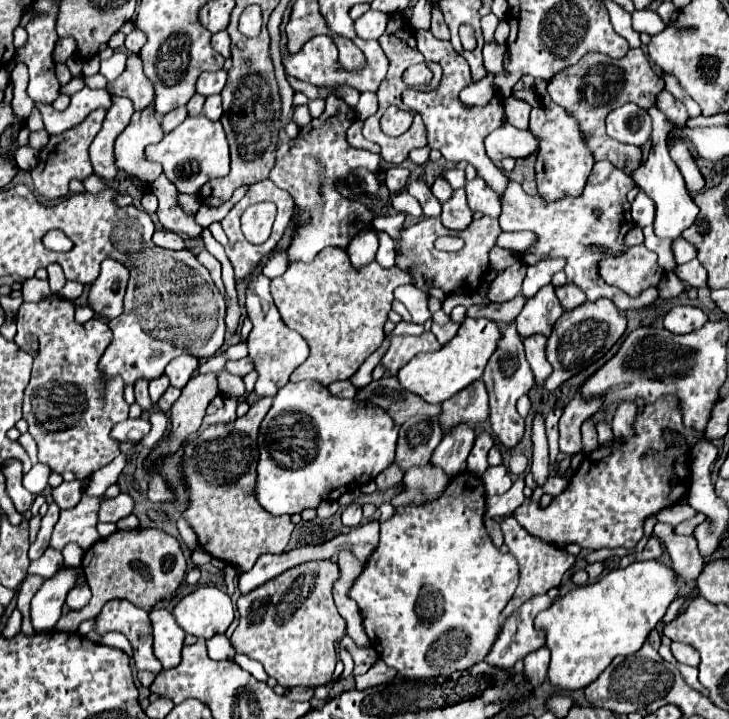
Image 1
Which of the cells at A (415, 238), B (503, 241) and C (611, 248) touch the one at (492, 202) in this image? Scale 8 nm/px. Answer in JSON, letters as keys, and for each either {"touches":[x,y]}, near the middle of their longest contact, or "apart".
{"A":{"touches":[490,216]},"B":"apart","C":{"touches":[501,206]}}

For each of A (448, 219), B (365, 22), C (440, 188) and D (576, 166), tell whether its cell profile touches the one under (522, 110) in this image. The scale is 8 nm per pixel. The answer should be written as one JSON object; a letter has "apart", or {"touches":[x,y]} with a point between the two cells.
{"A":"apart","B":"apart","C":"apart","D":{"touches":[527,103]}}

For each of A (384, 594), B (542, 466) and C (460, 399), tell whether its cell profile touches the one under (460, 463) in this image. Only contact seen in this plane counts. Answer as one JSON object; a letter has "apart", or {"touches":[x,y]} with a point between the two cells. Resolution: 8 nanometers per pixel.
{"A":{"touches":[457,473]},"B":"apart","C":{"touches":[460,423]}}

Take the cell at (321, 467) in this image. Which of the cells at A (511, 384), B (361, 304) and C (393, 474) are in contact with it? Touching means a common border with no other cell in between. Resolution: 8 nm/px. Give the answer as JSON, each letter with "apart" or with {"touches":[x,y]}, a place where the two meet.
{"A":"apart","B":{"touches":[310,379]},"C":{"touches":[384,469]}}

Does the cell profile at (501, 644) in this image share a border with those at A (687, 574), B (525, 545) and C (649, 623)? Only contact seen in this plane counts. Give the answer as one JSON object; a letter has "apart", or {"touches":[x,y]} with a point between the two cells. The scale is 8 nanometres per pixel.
{"A":"apart","B":{"touches":[522,604]},"C":{"touches":[540,627]}}

